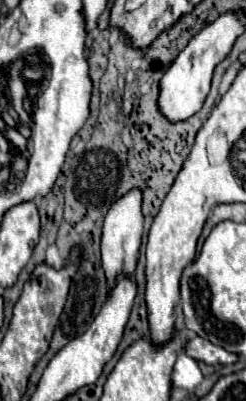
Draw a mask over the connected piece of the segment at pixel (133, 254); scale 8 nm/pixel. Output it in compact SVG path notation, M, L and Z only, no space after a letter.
M131 189L131 193L125 193L121 199L117 199L105 215L103 237L101 237L101 261L103 261L105 275L107 275L107 283L111 287L115 285L117 273L133 273L135 271L137 253L141 247L141 235L143 235L141 201L143 201L143 193L139 193L139 189Z

